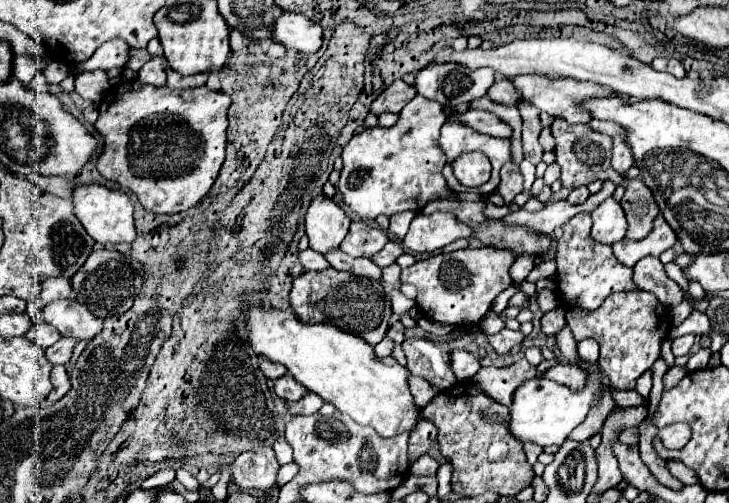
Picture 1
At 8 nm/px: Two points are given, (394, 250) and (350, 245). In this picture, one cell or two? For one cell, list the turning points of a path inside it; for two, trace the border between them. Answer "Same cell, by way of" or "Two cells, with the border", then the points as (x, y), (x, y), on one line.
Two cells, with the border (370, 258), (372, 255), (375, 255), (377, 254), (377, 252), (380, 252), (387, 245), (387, 242), (390, 242), (391, 240)

